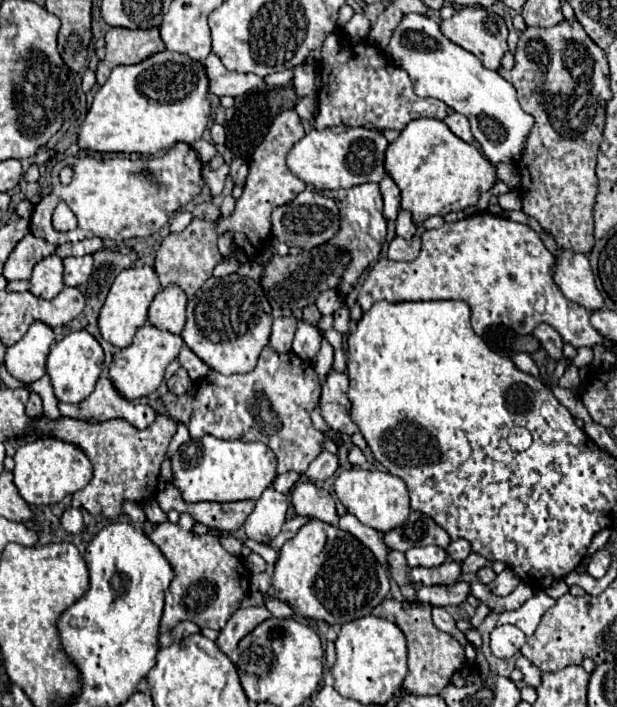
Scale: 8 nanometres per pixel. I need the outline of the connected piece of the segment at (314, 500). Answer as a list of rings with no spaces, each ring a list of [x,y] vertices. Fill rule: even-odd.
[[[312,481],[296,483],[290,491],[290,497],[292,497],[292,505],[294,505],[298,515],[320,519],[320,521],[330,523],[330,525],[338,523],[334,499],[330,497],[328,491],[316,487]]]

